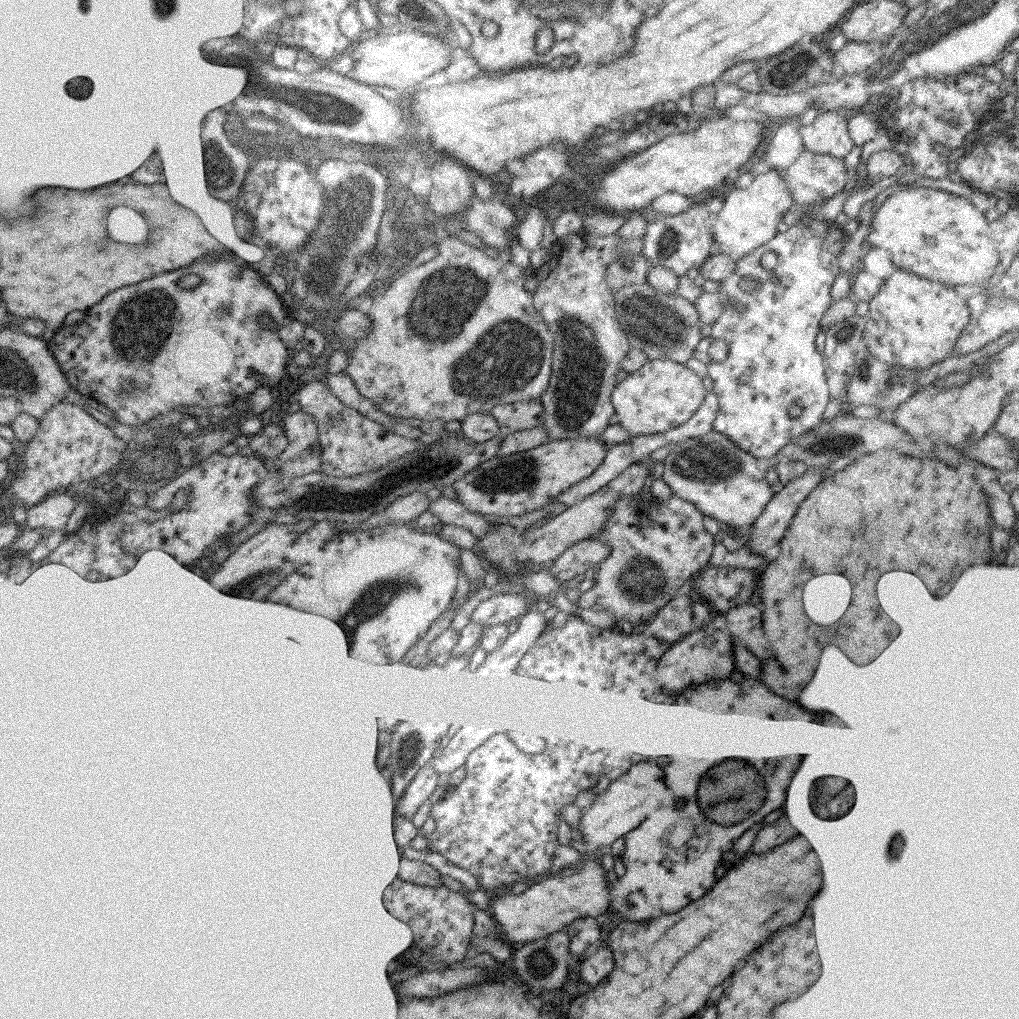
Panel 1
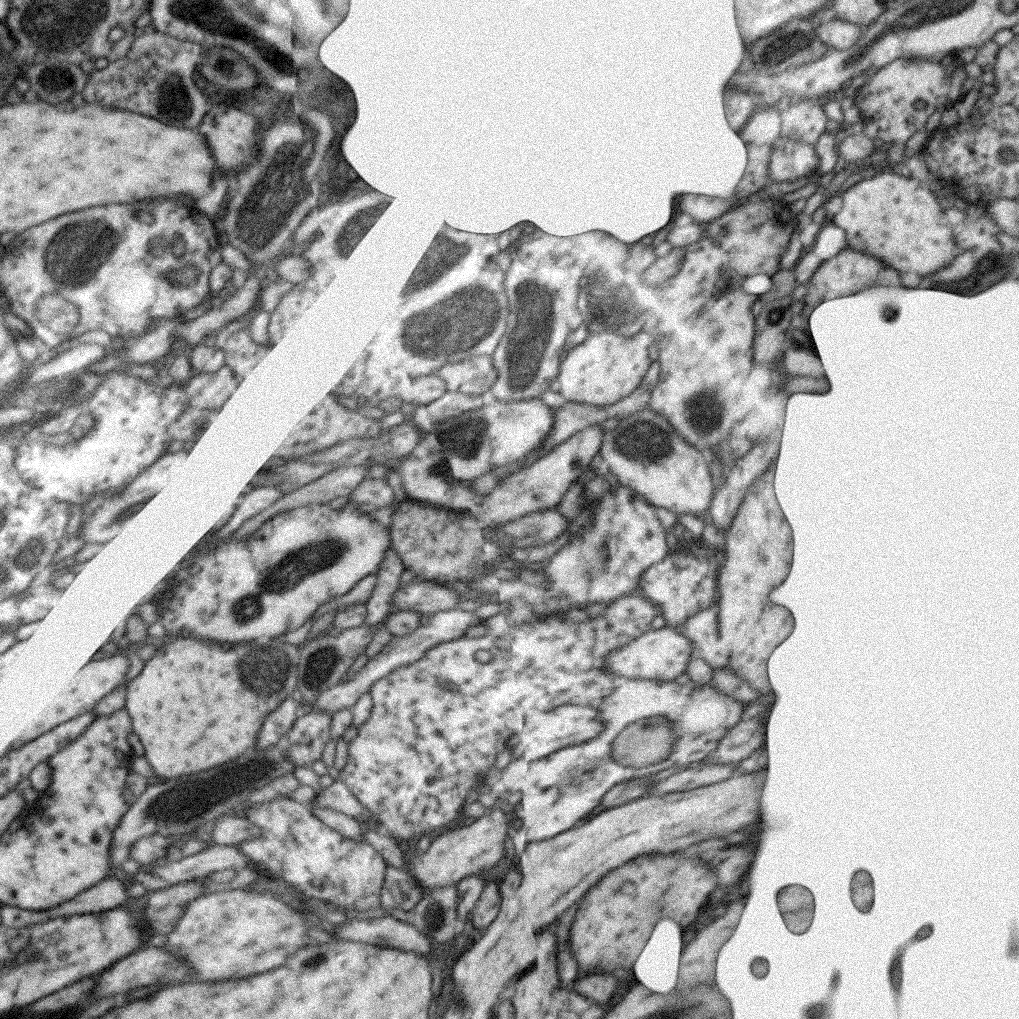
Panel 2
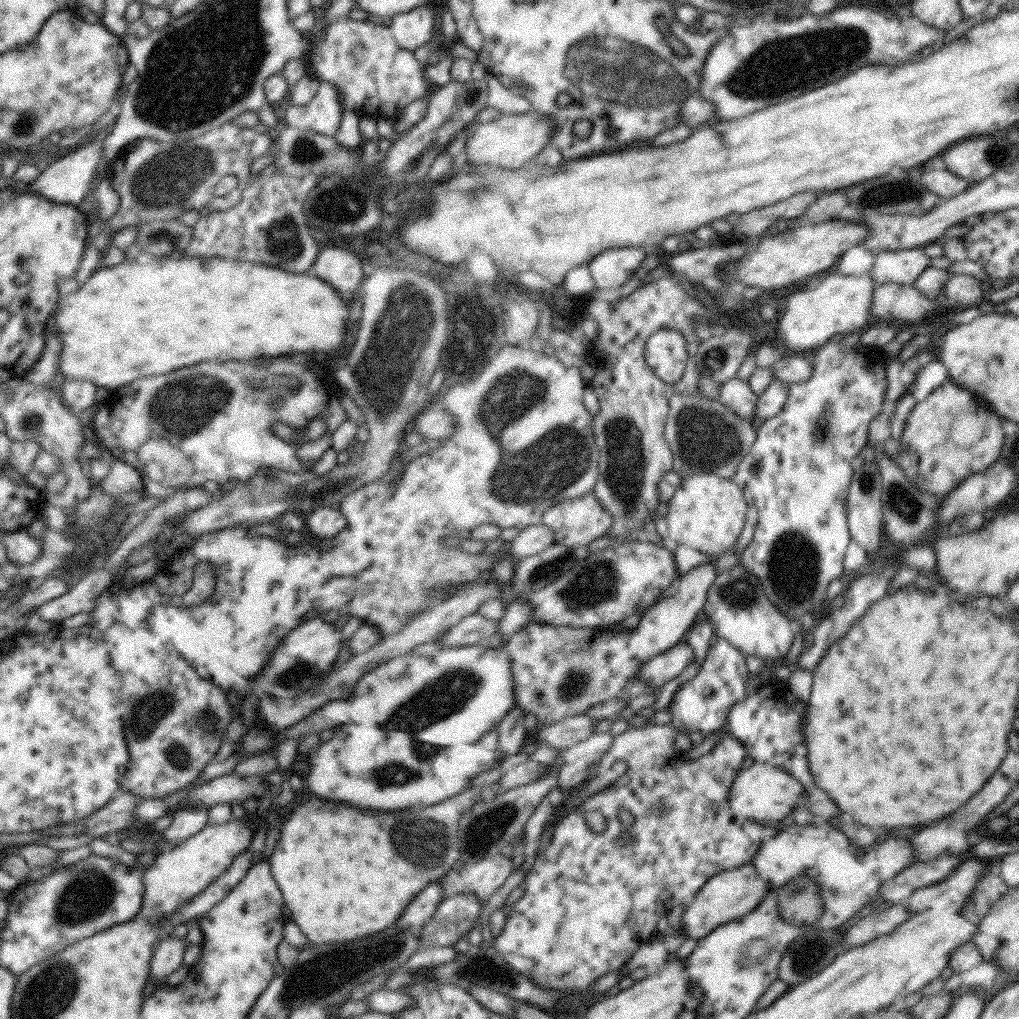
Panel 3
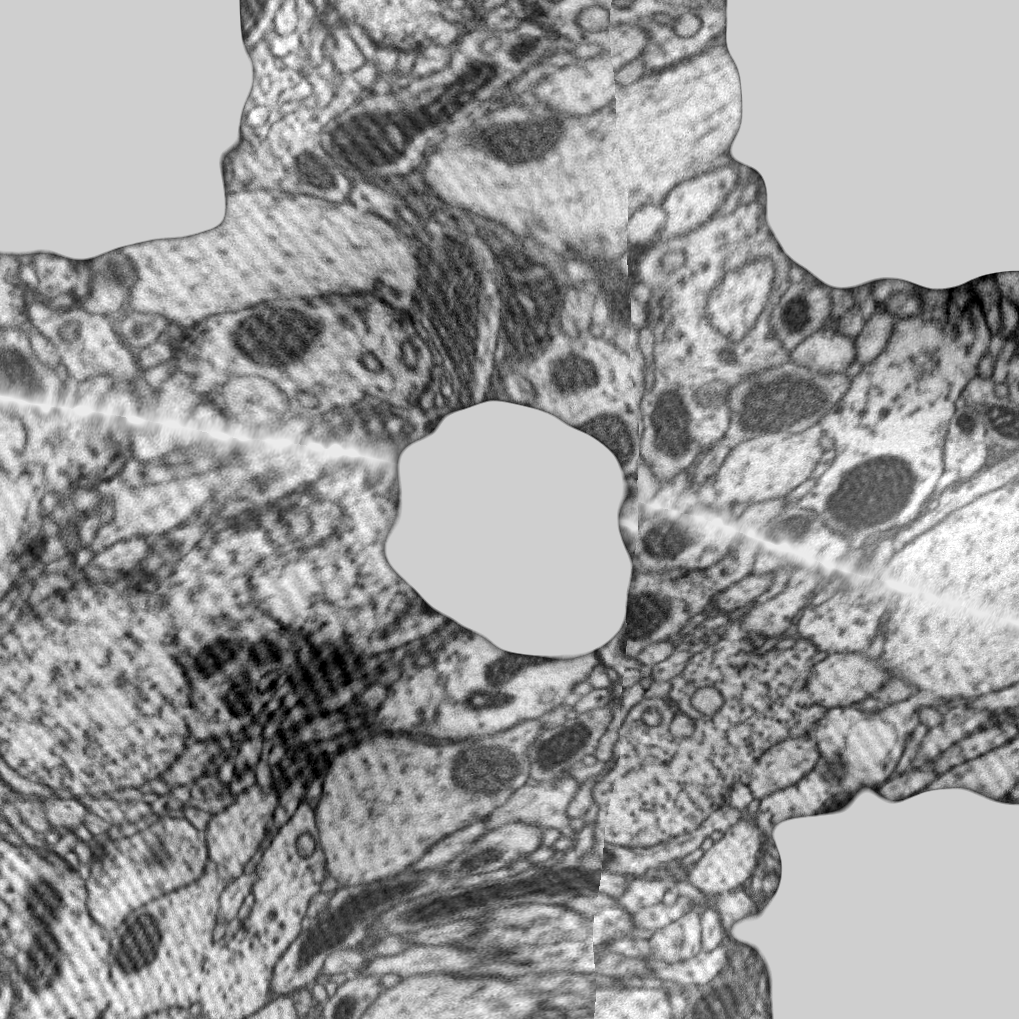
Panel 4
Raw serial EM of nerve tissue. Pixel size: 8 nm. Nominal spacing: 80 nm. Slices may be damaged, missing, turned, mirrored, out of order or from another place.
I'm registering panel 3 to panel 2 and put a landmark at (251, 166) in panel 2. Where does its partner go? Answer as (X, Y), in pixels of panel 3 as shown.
(372, 313)

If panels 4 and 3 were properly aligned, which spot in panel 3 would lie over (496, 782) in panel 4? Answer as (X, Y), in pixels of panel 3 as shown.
(437, 857)

